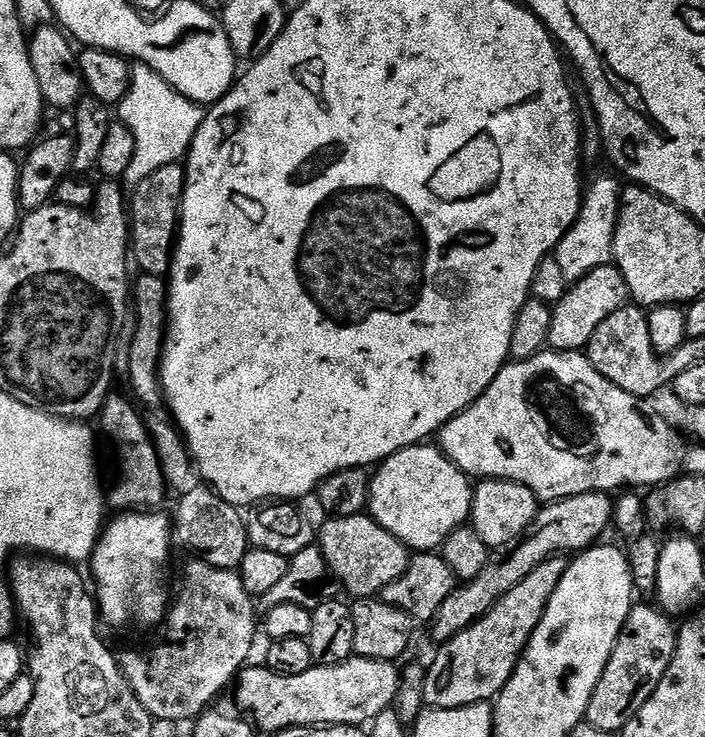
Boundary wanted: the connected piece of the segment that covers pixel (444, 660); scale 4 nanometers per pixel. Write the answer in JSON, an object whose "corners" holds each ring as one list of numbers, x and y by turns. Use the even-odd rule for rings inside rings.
{"corners":[[563,555,551,556,542,562,510,594,503,596,481,620,474,622,462,634,454,634,435,650,432,668,427,669,424,703,430,708,454,710,471,704,495,701,500,691,510,682,521,656,528,648,530,638,542,622,558,582,566,574,569,561]]}

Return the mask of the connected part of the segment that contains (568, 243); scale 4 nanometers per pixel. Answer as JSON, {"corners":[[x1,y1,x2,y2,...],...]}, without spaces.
{"corners":[[615,175,612,176,598,177,593,182,592,189,589,192,587,189,583,193,578,218,574,222,574,226,570,226,570,230,566,230,566,234,556,247,554,253,556,261,562,274,566,274,566,278,570,282,586,278,586,274,590,274,590,270,598,270,598,266,613,263,612,251,614,250,616,223,620,217,622,184]]}

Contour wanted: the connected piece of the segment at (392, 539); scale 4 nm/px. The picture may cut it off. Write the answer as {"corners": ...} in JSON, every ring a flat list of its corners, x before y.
{"corners":[[361,514,358,516,337,516,335,518,325,519,325,524,322,523,318,528,318,547,320,549,320,553,326,558,326,562,328,563,328,571,331,573,333,577,338,581,339,587,341,589,344,588,346,591,352,595,352,598,376,598,379,597,379,594,383,588,386,586,390,586,390,582,394,582,398,578,402,578,402,574,406,574,406,570,408,569,408,562,410,559,410,550,407,546,404,545,403,542,399,540,397,536,394,534,390,534,384,527,378,523,377,520,373,520,371,515]]}

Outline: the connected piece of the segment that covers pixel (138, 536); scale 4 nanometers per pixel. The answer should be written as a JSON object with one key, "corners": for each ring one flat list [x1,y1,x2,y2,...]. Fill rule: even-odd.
{"corners":[[136,510,131,514,117,516,120,517,103,529,100,539,96,541,96,550,92,553,90,561,99,619,107,627,109,624,112,628,128,628,131,624,137,624,140,628,152,628,156,623,157,627,165,619,170,607,170,592,168,596,164,571,168,568,168,559,172,556,172,544,174,545,173,521,168,516,164,517,160,510,151,514,144,510]]}

